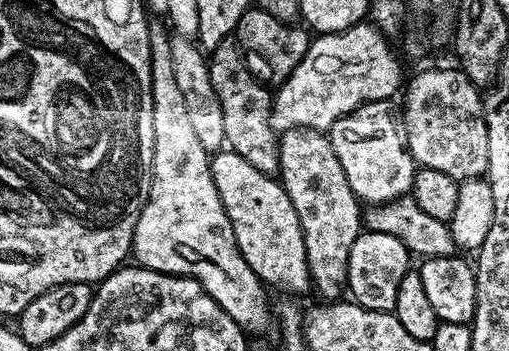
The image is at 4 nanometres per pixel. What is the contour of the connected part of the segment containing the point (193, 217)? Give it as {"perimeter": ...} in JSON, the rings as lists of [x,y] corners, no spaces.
{"perimeter":[[[157,23],[151,25],[151,34],[149,35],[149,47],[151,48],[151,90],[153,91],[153,167],[151,168],[151,190],[147,196],[145,207],[139,213],[137,219],[137,227],[133,230],[133,243],[131,244],[131,253],[136,257],[138,264],[145,269],[152,269],[158,273],[171,273],[175,277],[192,277],[194,281],[198,281],[203,286],[211,298],[217,302],[222,309],[227,312],[229,319],[233,319],[238,323],[244,334],[259,333],[267,324],[272,324],[273,309],[267,306],[267,293],[263,281],[253,271],[253,267],[249,267],[249,263],[245,263],[245,259],[241,255],[241,251],[237,247],[237,239],[233,235],[233,227],[229,215],[225,211],[225,207],[221,203],[221,195],[217,191],[217,183],[213,183],[213,175],[211,174],[211,157],[207,149],[201,147],[201,142],[197,140],[197,134],[191,125],[189,110],[185,104],[185,95],[181,95],[181,87],[177,87],[177,78],[173,72],[173,55],[171,54],[172,34],[166,28],[162,29]]]}

